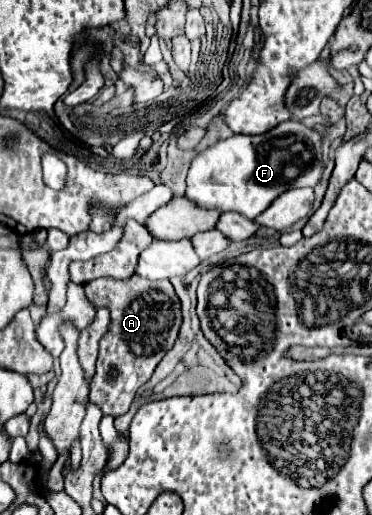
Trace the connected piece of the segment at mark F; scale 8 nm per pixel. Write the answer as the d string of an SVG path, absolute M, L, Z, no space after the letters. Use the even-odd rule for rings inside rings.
M285 120L261 136L235 134L195 156L187 174L185 196L203 208L235 210L253 220L285 190L319 184L325 170L321 142L323 134L299 120Z

